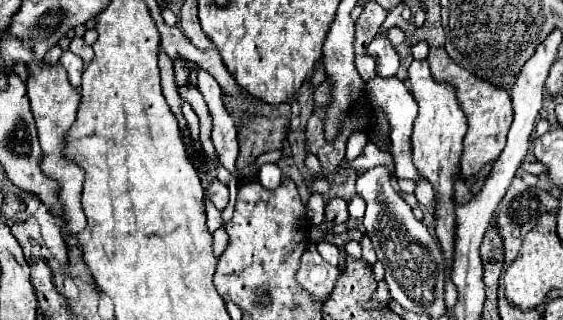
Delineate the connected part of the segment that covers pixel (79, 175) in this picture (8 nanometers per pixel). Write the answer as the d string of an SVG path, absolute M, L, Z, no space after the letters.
M31 63L29 67L29 79L27 79L27 95L31 101L31 111L35 117L35 125L39 131L39 145L43 151L41 157L41 171L43 175L47 175L49 179L55 179L59 183L59 205L61 205L61 213L55 215L59 227L61 227L61 235L65 241L69 241L71 237L77 237L79 231L83 231L83 227L87 225L85 221L85 213L81 209L81 189L83 189L83 175L85 171L73 163L65 159L65 143L67 143L67 131L73 127L75 119L77 119L77 111L79 111L79 99L81 93L71 87L65 69L57 63L53 67L47 67L45 63Z

